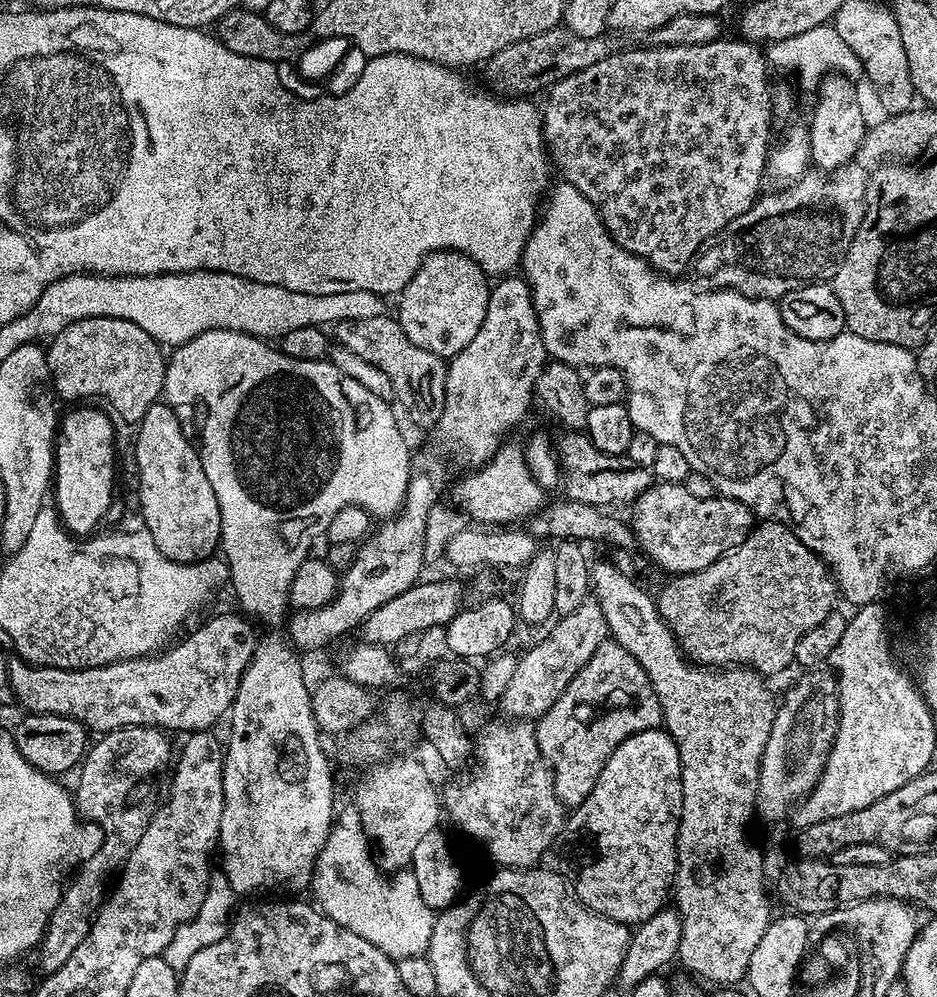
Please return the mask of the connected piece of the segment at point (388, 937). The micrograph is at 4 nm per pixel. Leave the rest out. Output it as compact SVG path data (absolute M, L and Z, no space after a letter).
M348 806L344 813L335 817L330 834L320 851L320 857L312 869L310 889L316 895L315 903L338 926L366 938L378 950L393 960L422 956L427 953L433 909L425 906L418 894L418 882L411 875L400 874L391 884L374 859L370 841L364 832L355 807Z

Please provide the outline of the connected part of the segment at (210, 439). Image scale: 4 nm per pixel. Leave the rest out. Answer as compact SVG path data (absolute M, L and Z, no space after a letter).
M225 328L198 334L190 342L179 345L173 351L176 352L173 356L171 353L167 357L162 396L173 406L204 400L205 406L208 407L208 417L204 420L204 429L200 432L200 440L198 439L198 451L202 466L206 470L206 478L210 478L210 486L214 486L214 498L218 498L220 544L223 559L228 561L230 588L236 591L236 600L245 608L241 609L249 617L257 621L265 620L268 624L276 624L284 608L289 607L288 591L298 566L302 566L302 562L309 559L311 552L308 551L311 550L312 543L327 533L334 514L338 514L343 508L364 508L373 518L391 518L403 509L404 499L408 497L408 480L412 477L414 456L408 453L408 444L400 433L399 422L396 421L397 413L392 413L388 409L391 408L389 401L378 398L378 394L370 394L370 390L354 382L354 378L346 378L346 374L342 374L342 370L338 370L338 366L334 366L327 359L295 360L285 356L273 345L272 349L268 344L271 343L255 336L248 336L244 332L231 332Z

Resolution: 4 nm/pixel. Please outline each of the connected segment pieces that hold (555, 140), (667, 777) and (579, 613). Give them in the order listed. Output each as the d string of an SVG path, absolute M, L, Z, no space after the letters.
M721 38L703 44L702 46L662 46L661 48L653 48L651 46L643 46L644 48L628 48L615 52L610 58L602 58L602 62L594 62L594 66L586 66L586 70L578 70L574 74L570 74L566 78L557 80L555 84L551 85L550 91L547 93L548 101L545 102L544 108L542 104L542 127L544 129L544 146L550 157L551 163L561 172L563 179L567 183L574 186L574 190L578 190L578 194L582 194L600 213L601 220L604 221L604 228L614 238L614 242L618 242L618 246L622 246L622 250L626 250L630 254L634 254L638 258L642 258L649 264L651 268L655 268L657 272L663 274L668 278L676 278L681 275L680 271L684 267L691 265L697 259L700 244L707 245L715 232L724 232L728 224L734 218L738 218L746 210L750 210L750 206L755 204L758 197L761 195L760 179L765 179L766 169L768 167L768 157L770 155L770 143L768 139L772 136L772 120L774 121L774 96L770 91L768 92L768 72L770 73L769 65L766 63L766 56L757 45L743 39L735 38L736 40L728 40L729 38Z
M651 728L626 738L626 742L622 742L618 746L618 750L614 750L614 754L610 754L606 766L602 766L602 774L598 774L598 782L594 782L594 790L590 790L586 802L579 804L571 815L565 819L564 829L561 830L559 835L559 839L562 841L559 845L559 848L561 847L560 852L568 859L568 868L572 871L573 878L576 879L574 895L577 901L585 904L587 908L598 914L606 914L606 918L614 918L619 924L629 926L640 925L652 915L658 914L660 909L663 909L669 903L670 893L673 891L676 879L676 835L680 825L681 810L682 770L680 769L680 755L678 754L678 746L672 741L671 736L668 735L667 731L660 728Z
M595 598L584 600L582 606L574 610L574 614L559 617L548 630L524 657L521 655L517 659L513 677L498 697L500 708L504 711L501 713L505 717L535 722L545 716L550 706L558 702L562 690L570 686L574 674L578 674L578 670L590 662L590 654L594 654L600 643L610 636L599 602Z

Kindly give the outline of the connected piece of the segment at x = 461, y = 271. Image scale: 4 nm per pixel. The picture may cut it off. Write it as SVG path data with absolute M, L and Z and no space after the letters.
M432 252L421 260L414 278L400 293L396 317L410 342L448 360L465 349L481 329L489 294L487 275L463 252Z

